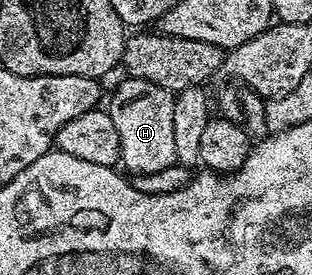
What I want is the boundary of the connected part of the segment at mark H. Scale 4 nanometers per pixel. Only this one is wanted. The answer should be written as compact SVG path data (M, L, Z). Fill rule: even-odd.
M123 78L111 96L109 111L113 118L113 126L119 135L119 158L122 167L127 167L131 174L144 176L157 174L157 170L165 170L170 164L176 163L176 143L173 138L173 110L175 96L153 82L145 82L134 78Z

